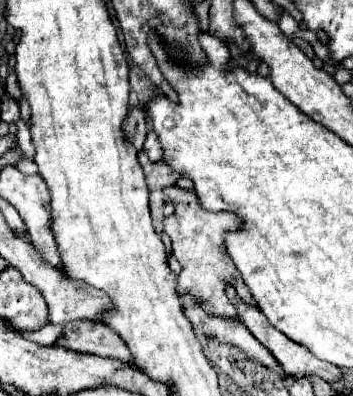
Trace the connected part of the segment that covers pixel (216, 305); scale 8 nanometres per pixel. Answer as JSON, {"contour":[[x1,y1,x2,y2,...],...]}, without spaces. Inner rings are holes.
{"contour":[[167,187,167,189,163,189,163,195,165,195,165,203,175,205,175,211,161,221,161,231,169,235,171,245,173,245,173,257,181,263,181,273,177,277,177,291,179,293,189,291,195,299,209,301,207,309,215,315,221,315,221,317,235,317,237,315,237,309,233,307,233,303,225,295,227,283,231,283,237,289,239,297,245,299,245,303,255,305,249,289,245,287,239,271,235,269,235,265,223,245,223,235,227,231,237,229,241,225,241,219,233,213,227,213,227,211,213,213,213,211,201,209,197,195,187,189]]}

